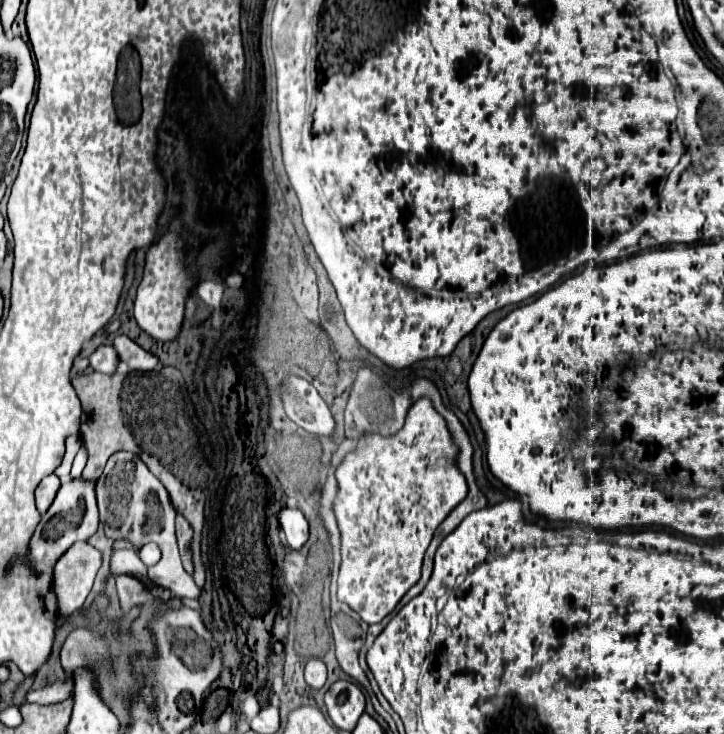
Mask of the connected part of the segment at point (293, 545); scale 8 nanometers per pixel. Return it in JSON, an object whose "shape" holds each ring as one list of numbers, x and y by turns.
{"shape":[[284,507,278,511,280,529,286,535,286,545,290,549,300,549,308,539,308,521,306,517,292,507]]}

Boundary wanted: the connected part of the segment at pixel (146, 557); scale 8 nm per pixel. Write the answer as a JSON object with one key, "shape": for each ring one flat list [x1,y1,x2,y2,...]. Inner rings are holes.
{"shape":[[150,543,150,545,144,545,142,549,140,549,140,559,144,561,144,565,156,565,158,563,158,559,160,559,160,549,154,545,154,543]]}

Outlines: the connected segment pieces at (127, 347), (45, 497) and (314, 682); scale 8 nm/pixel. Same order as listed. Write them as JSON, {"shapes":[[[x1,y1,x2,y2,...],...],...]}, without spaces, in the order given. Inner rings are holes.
{"shapes":[[[118,335,112,345,120,359,117,374,128,375,132,371,152,371,158,365,158,359,152,353,144,351,140,345,136,345,126,335]],[[48,475,40,481,40,485,34,491,34,499,36,499,36,509,40,513,46,513,48,507,52,505,52,499,56,497,56,491,60,487,60,479,56,475]],[[308,659,304,667,304,679,310,687,320,689,326,683,326,665,320,659]]]}

